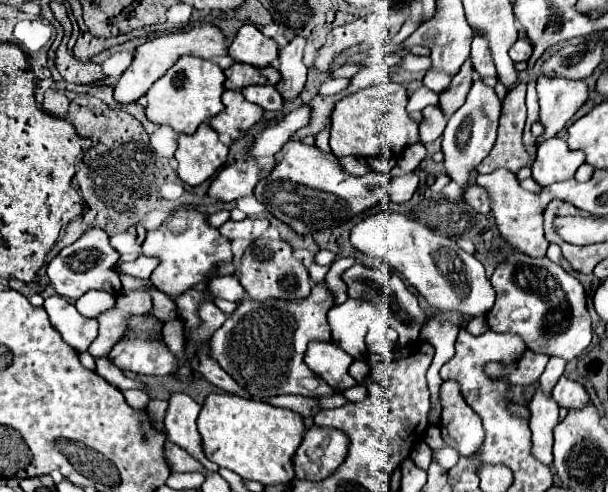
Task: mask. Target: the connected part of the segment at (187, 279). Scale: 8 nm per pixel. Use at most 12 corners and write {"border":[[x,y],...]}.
{"border":[[176,210],[148,232],[150,276],[166,294],[206,282],[232,260],[208,214]]}

